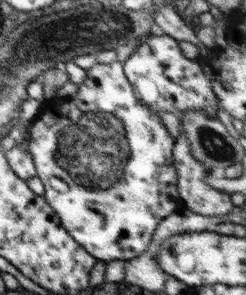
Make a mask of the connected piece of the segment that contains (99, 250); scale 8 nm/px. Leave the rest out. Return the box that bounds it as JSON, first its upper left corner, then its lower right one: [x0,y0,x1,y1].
[29,60,184,261]

